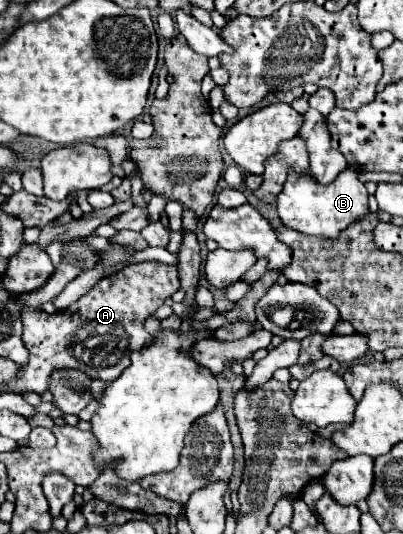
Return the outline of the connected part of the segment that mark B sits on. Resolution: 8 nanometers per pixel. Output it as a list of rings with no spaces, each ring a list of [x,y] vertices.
[[[350,167],[342,171],[342,175],[338,175],[338,179],[328,187],[318,187],[312,175],[290,175],[282,195],[278,195],[278,215],[282,223],[294,231],[314,237],[336,239],[340,231],[362,221],[368,213],[368,191],[364,183],[358,181],[358,173]]]

